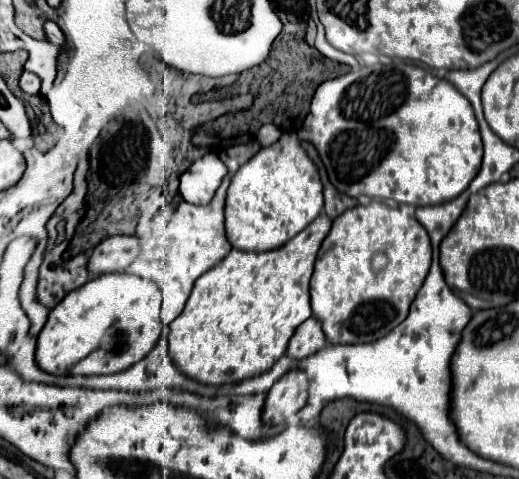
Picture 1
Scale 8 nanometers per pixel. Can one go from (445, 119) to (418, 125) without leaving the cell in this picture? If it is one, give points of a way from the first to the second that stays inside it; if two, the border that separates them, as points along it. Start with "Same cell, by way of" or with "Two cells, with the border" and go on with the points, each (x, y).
Same cell, by way of (432, 123)

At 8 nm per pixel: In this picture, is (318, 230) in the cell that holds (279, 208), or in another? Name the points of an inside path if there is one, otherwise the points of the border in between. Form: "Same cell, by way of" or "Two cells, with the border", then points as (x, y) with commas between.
Two cells, with the border (272, 250), (286, 244), (288, 240), (302, 232), (306, 226), (309, 226), (323, 213)

